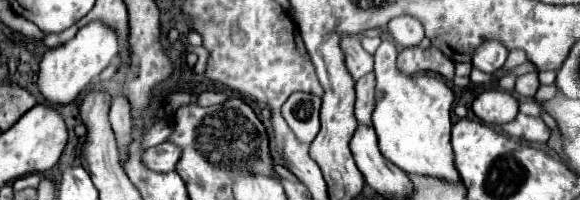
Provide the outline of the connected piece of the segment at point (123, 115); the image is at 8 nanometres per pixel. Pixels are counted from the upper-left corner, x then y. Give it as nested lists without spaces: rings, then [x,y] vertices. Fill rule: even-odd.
[[[116,94],[112,98],[112,108],[110,108],[110,124],[118,140],[120,154],[124,154],[124,144],[128,144],[128,124],[130,124],[130,102],[126,96]]]

